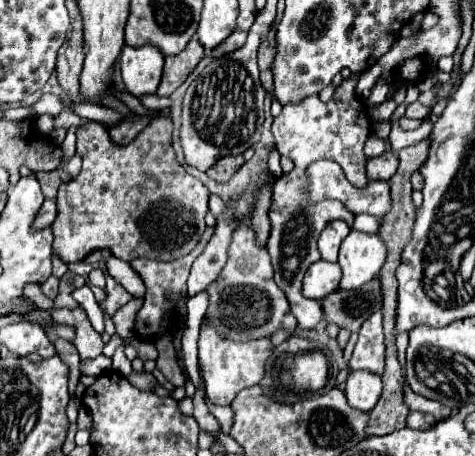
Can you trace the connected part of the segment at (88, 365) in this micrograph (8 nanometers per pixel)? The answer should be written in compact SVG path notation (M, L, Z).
M103 354L95 359L87 359L80 362L80 373L83 376L100 376L112 368L112 358Z

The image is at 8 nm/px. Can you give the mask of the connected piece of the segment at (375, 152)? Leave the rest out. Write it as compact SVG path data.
M370 134L368 142L366 142L366 146L364 146L364 152L366 152L366 156L368 156L368 158L382 156L382 154L386 152L386 144L384 144L384 140L382 140L382 138L376 138L376 136L372 136L372 134Z

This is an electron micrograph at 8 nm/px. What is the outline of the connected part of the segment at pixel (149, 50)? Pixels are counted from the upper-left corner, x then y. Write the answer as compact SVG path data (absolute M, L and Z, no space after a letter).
M124 46L120 56L120 74L126 90L134 96L154 94L164 66L164 54L156 46Z

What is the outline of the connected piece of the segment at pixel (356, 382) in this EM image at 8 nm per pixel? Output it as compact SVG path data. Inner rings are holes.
M352 372L346 380L346 398L352 408L358 408L362 412L370 412L382 392L380 376L372 372Z

